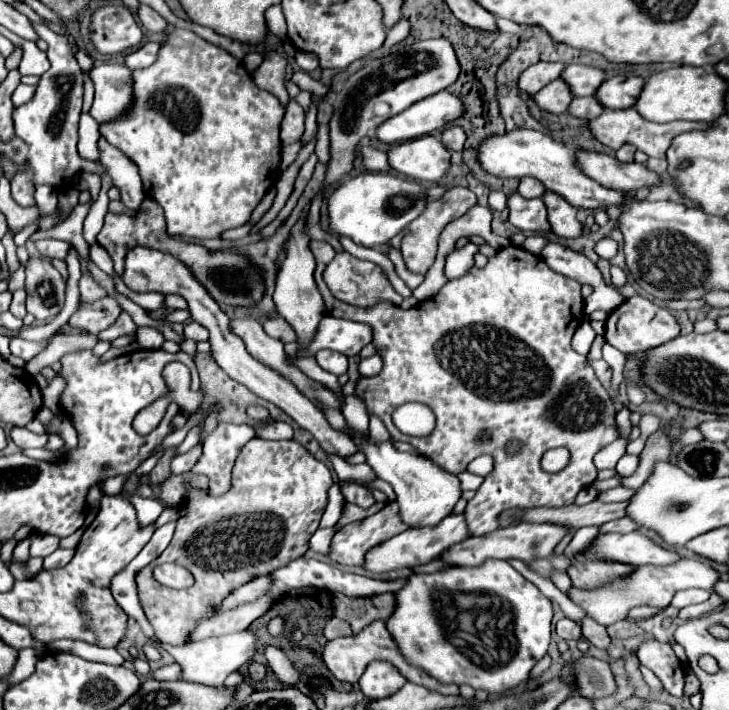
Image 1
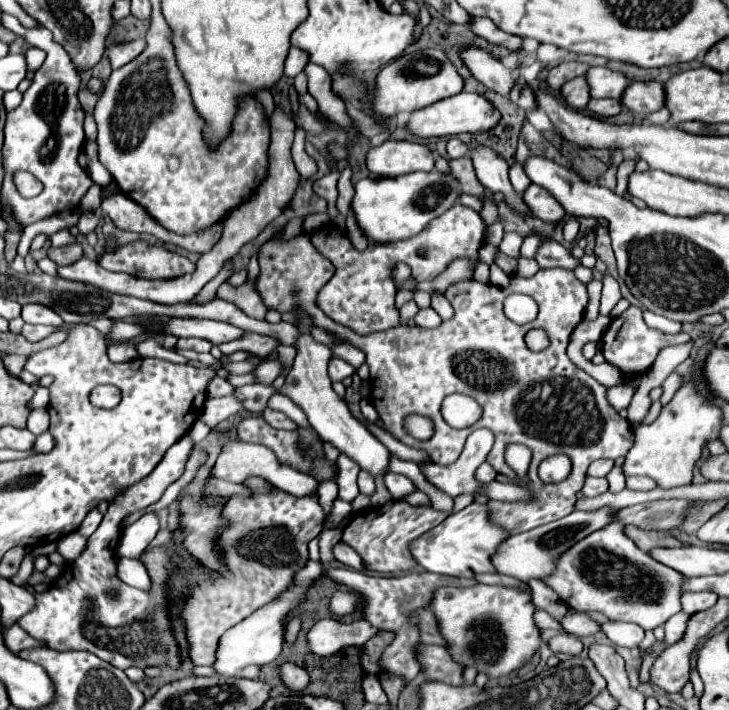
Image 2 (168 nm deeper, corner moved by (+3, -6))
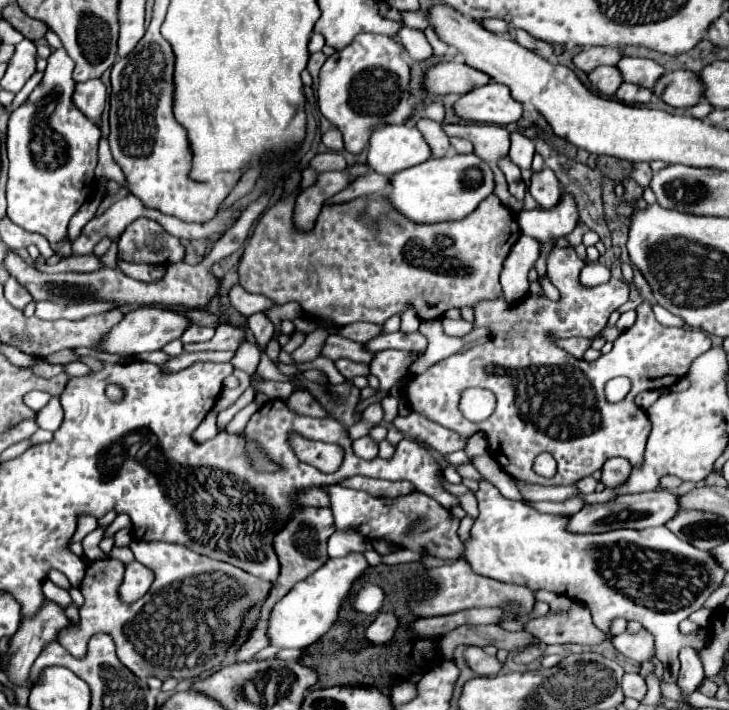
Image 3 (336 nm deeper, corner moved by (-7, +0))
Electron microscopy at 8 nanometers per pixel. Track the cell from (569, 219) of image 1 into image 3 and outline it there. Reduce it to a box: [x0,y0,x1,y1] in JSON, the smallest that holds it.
[528,167,562,209]

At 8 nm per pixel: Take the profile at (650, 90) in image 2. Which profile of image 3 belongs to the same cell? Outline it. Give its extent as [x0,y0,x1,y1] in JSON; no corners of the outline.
[654,71,702,107]

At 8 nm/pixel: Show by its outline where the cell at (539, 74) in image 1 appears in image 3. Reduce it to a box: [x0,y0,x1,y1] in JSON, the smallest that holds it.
[574,47,622,73]

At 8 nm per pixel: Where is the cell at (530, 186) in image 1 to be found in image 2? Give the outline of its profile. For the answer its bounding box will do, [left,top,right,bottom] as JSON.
[510,163,532,195]

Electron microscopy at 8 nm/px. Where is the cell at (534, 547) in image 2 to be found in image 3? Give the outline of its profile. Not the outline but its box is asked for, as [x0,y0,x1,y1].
[568,487,678,533]

